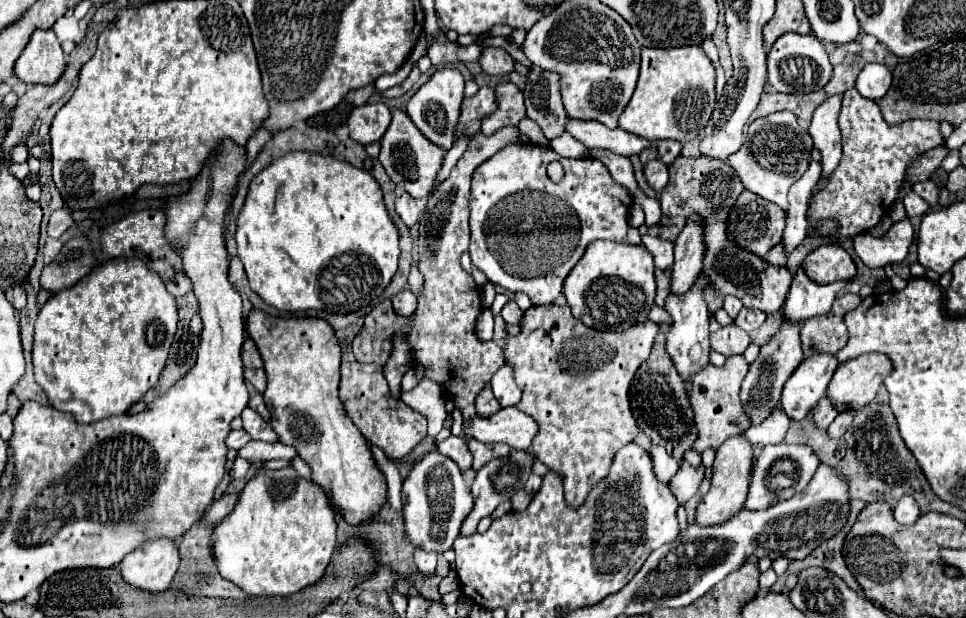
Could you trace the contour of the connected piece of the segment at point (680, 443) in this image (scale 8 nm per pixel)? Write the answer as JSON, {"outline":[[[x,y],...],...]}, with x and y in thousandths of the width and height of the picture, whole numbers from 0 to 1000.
{"outline":[[[688,539],[680,542],[672,581],[659,597],[651,633],[651,649],[659,691],[674,710],[676,720],[686,720],[693,736],[703,743],[711,727],[717,723],[722,710],[717,662],[713,655],[709,617],[705,613],[705,607],[701,607],[697,581],[693,581],[693,571],[688,568]]]}

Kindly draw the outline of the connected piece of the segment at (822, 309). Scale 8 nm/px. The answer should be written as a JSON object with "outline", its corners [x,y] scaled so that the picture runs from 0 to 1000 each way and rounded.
{"outline":[[[827,435],[811,497],[811,523],[829,526],[840,513],[854,510],[862,497],[862,484],[866,484],[866,474],[877,456],[865,455],[857,461],[846,461],[844,455],[837,455],[837,448],[831,445],[831,439]]]}

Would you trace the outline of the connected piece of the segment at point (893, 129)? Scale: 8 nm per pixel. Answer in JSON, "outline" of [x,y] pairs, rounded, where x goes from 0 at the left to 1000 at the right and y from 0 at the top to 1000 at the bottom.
{"outline":[[[887,144],[875,147],[871,183],[871,231],[873,254],[862,283],[858,283],[854,303],[840,316],[835,338],[835,383],[852,387],[846,374],[848,354],[866,354],[866,374],[862,387],[866,393],[881,390],[891,377],[908,367],[912,351],[922,341],[929,325],[931,306],[937,296],[939,270],[955,248],[978,235],[978,222],[972,212],[972,199],[958,199],[953,193],[943,193],[941,199],[920,202],[916,199],[910,173],[902,160],[893,160]]]}

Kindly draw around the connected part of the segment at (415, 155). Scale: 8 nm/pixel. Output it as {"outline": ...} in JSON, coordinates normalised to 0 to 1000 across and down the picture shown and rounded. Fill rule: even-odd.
{"outline":[[[409,176],[407,180],[407,196],[403,202],[403,209],[399,212],[399,218],[394,222],[394,248],[392,248],[392,261],[394,267],[399,270],[401,283],[417,306],[421,309],[423,316],[428,316],[430,322],[436,322],[436,319],[444,319],[448,303],[450,303],[450,293],[452,293],[452,283],[457,277],[457,267],[459,267],[459,254],[461,254],[461,244],[452,235],[448,235],[446,228],[442,228],[434,209],[425,199],[425,193],[419,186],[419,180],[413,180]]]}

